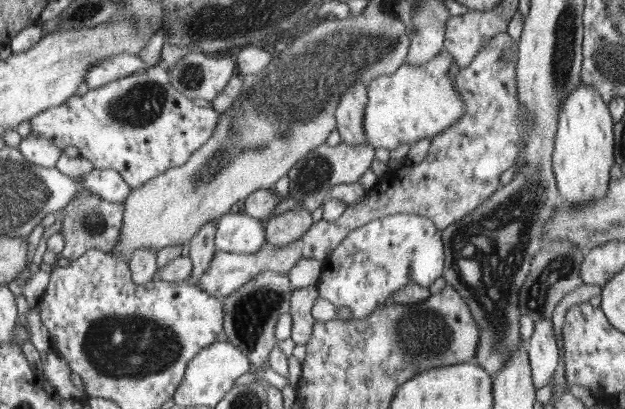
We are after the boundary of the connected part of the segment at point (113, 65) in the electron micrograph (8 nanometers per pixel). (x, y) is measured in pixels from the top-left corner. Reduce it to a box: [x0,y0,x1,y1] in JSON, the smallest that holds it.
[86,54,150,89]

